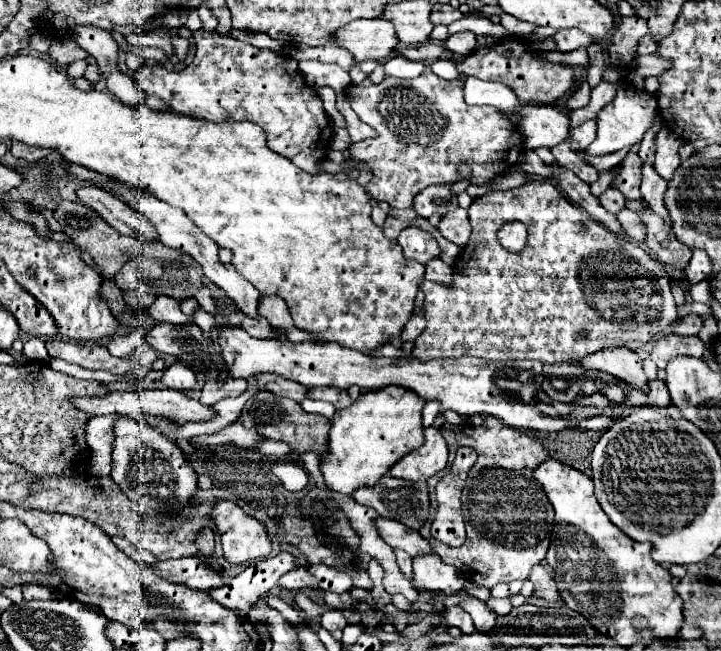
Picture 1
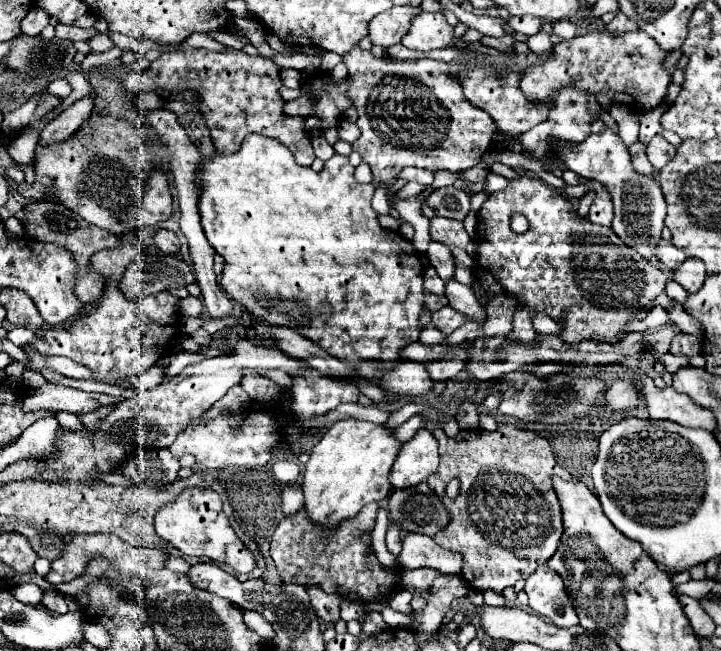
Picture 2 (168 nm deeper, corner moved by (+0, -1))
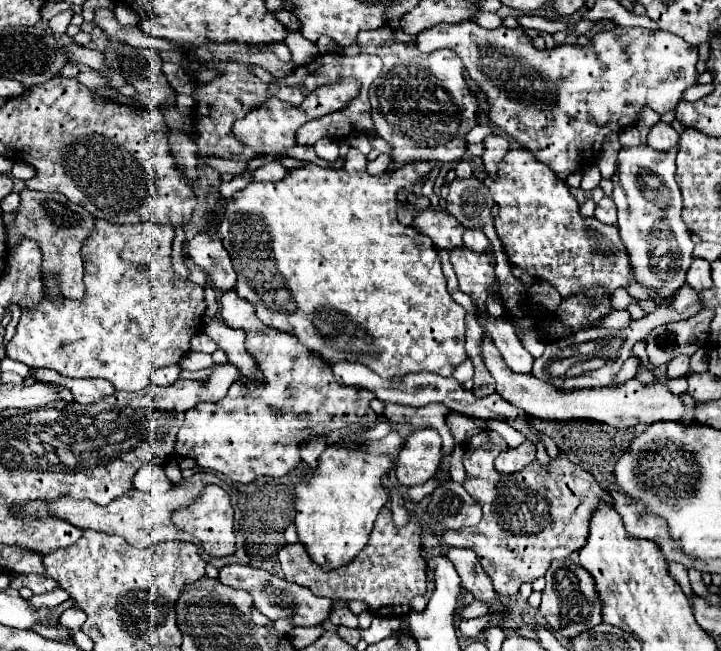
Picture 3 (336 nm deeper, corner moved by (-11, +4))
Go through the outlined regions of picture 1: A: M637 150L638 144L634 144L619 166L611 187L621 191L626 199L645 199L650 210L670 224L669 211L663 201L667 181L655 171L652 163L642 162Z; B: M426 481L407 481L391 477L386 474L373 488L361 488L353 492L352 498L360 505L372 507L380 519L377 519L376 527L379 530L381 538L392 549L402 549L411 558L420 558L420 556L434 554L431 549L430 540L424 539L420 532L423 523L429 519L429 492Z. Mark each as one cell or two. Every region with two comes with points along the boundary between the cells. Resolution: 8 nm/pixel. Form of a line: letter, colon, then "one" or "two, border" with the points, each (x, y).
A: two, border (642, 162), (639, 186), (639, 192), (642, 197)
B: two, border (380, 518), (393, 518), (413, 529), (419, 530)

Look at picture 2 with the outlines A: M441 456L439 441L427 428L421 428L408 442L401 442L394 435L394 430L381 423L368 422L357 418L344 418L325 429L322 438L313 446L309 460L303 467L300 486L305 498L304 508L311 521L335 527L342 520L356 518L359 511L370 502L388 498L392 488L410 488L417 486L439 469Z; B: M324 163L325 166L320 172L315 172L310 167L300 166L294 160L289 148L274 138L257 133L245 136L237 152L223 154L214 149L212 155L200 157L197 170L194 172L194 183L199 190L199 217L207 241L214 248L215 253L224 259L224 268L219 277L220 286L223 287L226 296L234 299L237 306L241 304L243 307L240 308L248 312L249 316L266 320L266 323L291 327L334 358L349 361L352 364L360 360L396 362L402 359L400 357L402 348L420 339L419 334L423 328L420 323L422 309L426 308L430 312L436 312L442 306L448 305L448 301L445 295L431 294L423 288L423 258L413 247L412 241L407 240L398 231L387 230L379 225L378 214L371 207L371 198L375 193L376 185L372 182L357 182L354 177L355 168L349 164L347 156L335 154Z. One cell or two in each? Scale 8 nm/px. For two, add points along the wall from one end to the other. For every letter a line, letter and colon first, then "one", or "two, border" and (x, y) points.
A: two, border (404, 443), (388, 473), (388, 480), (393, 487)
B: one

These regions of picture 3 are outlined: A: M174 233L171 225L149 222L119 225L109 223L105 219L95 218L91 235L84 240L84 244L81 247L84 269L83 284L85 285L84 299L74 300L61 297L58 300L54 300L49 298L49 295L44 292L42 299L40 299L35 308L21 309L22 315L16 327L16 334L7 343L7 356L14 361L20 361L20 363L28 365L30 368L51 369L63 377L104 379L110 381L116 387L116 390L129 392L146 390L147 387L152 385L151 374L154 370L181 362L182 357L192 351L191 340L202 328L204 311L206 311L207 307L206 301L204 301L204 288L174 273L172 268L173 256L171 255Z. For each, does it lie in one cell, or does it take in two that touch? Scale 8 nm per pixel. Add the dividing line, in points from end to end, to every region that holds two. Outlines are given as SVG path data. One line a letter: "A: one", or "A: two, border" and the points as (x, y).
A: one

